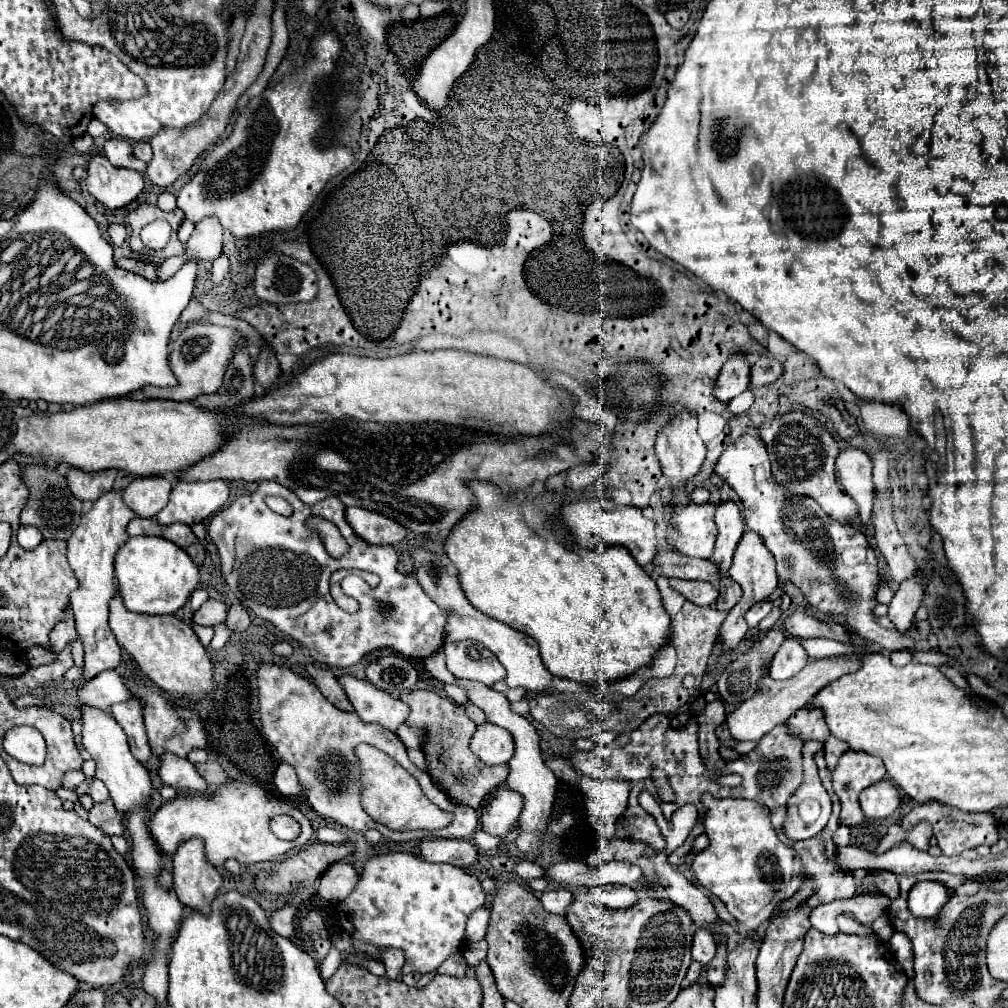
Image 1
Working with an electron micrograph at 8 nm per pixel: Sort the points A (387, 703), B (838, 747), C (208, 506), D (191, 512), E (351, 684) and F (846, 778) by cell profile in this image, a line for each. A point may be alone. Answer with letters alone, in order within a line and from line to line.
A E
B
C D
F

